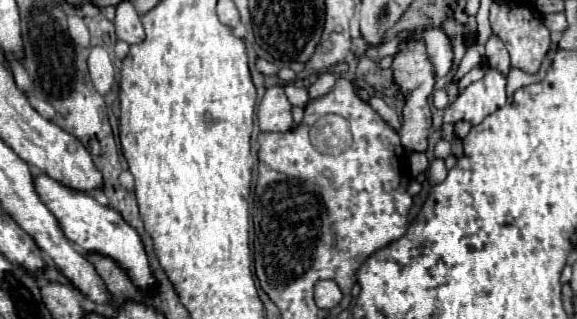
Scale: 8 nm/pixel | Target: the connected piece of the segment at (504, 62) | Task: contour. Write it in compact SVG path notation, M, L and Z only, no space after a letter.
M490 36L490 40L486 42L486 58L488 64L494 68L510 68L510 56L508 50L504 48L504 44L500 42L498 36Z

